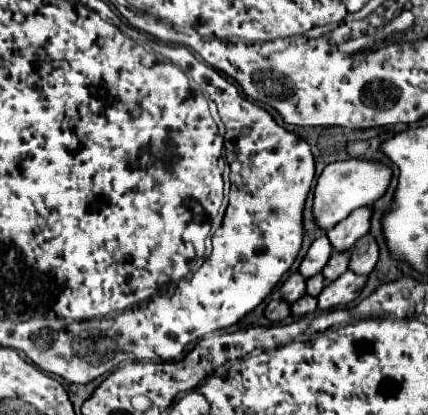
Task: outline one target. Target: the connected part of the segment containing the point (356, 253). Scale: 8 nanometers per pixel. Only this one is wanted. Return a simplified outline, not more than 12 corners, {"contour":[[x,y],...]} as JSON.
{"contour":[[365,234],[349,252],[349,270],[367,276],[379,258],[375,238]]}

